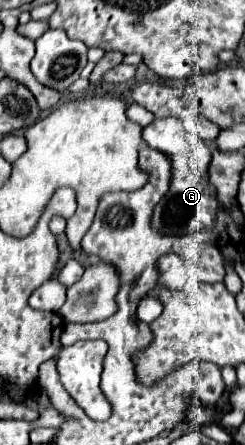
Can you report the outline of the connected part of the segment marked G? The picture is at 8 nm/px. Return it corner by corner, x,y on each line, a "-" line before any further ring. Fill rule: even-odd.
174,117
154,119
148,127
142,129
142,137
152,149
162,151
172,165
170,191
152,211
152,221
150,221
152,229
156,229
160,235
184,235
184,233
210,229
216,223
216,215
218,215
216,189
208,177
208,165
212,159
210,147
200,137
188,135
180,119

